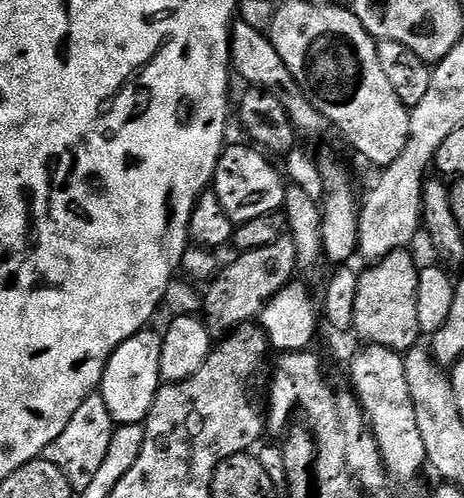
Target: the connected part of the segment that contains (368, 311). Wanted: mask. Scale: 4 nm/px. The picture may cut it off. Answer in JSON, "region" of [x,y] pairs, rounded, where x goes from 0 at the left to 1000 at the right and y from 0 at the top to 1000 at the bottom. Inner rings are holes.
{"region":[[[881,500],[856,502],[834,518],[808,524],[800,542],[780,542],[772,552],[767,578],[767,635],[763,637],[765,673],[774,671],[782,689],[800,695],[825,695],[836,703],[877,707],[903,693],[909,661],[905,643],[897,643],[897,586],[901,584],[903,528],[892,528]]]}

